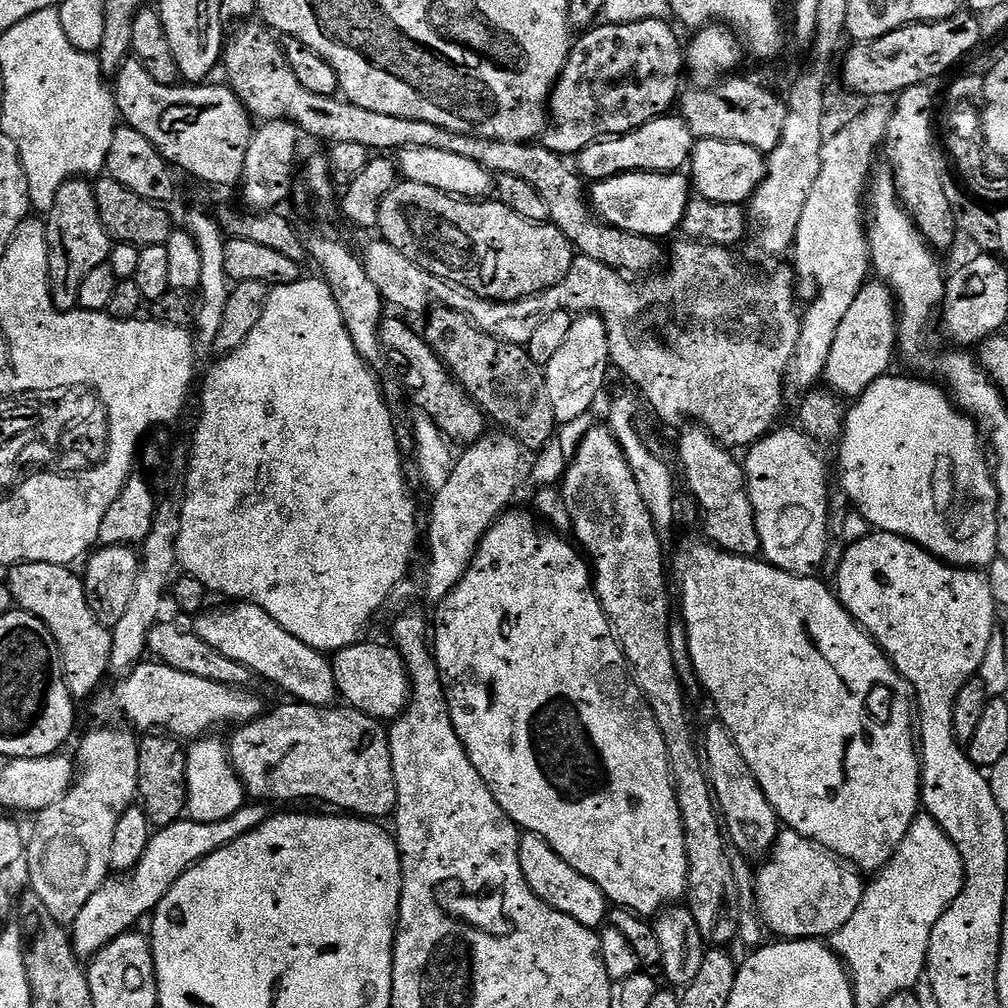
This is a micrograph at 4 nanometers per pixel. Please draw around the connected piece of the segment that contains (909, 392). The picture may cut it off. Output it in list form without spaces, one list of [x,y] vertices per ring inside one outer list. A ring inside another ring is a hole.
[[[889,374],[880,376],[861,396],[855,397],[853,404],[856,405],[853,408],[851,405],[847,409],[844,417],[844,434],[838,441],[840,468],[844,471],[844,488],[842,488],[842,492],[843,495],[848,497],[851,507],[855,511],[857,508],[872,523],[871,527],[873,529],[906,538],[918,545],[919,548],[926,549],[937,560],[943,560],[946,564],[951,564],[958,568],[984,570],[998,556],[998,522],[996,521],[998,493],[996,491],[994,472],[990,467],[990,456],[986,448],[986,453],[984,453],[984,448],[980,445],[982,432],[976,421],[968,413],[960,411],[951,395],[939,383],[936,384],[927,384],[924,380],[911,380],[908,376]]]

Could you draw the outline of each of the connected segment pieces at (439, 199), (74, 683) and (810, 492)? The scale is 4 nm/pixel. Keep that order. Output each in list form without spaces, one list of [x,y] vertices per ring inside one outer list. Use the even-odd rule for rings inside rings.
[[[404,180],[398,182],[382,198],[378,232],[394,250],[398,250],[410,262],[422,266],[430,274],[466,288],[486,300],[522,300],[545,292],[566,278],[572,269],[574,249],[571,242],[550,222],[535,224],[510,210],[492,198],[479,202],[448,196],[430,186]]]
[[[50,562],[13,564],[7,569],[6,583],[13,605],[19,611],[38,618],[50,630],[50,634],[54,634],[66,686],[73,700],[83,702],[87,696],[97,695],[96,687],[103,682],[104,675],[109,675],[112,666],[112,633],[106,626],[102,626],[102,622],[98,622],[98,618],[94,618],[83,579],[77,573],[75,576],[72,571],[69,565]]]
[[[799,427],[779,428],[769,432],[747,449],[748,457],[743,457],[742,460],[746,491],[748,500],[756,511],[756,523],[762,544],[784,544],[784,564],[780,569],[796,576],[807,576],[823,565],[830,543],[828,472],[812,449],[813,441]]]

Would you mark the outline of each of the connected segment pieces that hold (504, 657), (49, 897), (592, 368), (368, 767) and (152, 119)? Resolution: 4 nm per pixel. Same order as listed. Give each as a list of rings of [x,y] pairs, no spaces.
[[[505,512],[482,538],[476,557],[458,586],[446,599],[439,601],[436,624],[434,620],[434,655],[444,692],[448,695],[450,718],[474,770],[478,770],[487,782],[494,798],[517,828],[541,836],[563,860],[578,870],[578,874],[590,878],[590,882],[600,887],[604,897],[615,907],[617,904],[620,908],[629,908],[640,916],[652,918],[661,910],[683,901],[688,890],[686,838],[668,765],[666,742],[662,742],[652,707],[633,680],[624,651],[598,602],[589,561],[571,543],[568,545],[563,535],[548,532],[540,532],[539,526],[524,512]]]
[[[100,726],[84,736],[80,744],[79,772],[71,790],[54,806],[35,817],[36,829],[26,840],[26,865],[31,891],[46,902],[46,910],[59,924],[70,926],[74,918],[86,906],[90,894],[98,890],[109,879],[112,863],[110,846],[114,843],[114,830],[118,830],[118,818],[127,808],[133,807],[138,793],[138,758],[140,757],[140,740],[132,737],[131,731],[123,732],[120,726]]]
[[[577,315],[561,348],[554,353],[554,358],[550,358],[548,364],[543,365],[546,394],[550,396],[550,406],[554,408],[557,425],[572,424],[591,410],[592,403],[599,398],[604,388],[608,368],[610,372],[608,326],[604,323],[603,315]]]
[[[287,702],[281,708],[265,711],[264,715],[257,720],[235,729],[230,740],[230,759],[236,768],[240,780],[244,783],[247,795],[260,802],[268,800],[325,800],[333,804],[333,809],[343,810],[348,814],[355,814],[361,818],[381,818],[380,816],[391,817],[396,810],[396,783],[394,782],[394,766],[390,758],[390,742],[388,741],[388,728],[381,721],[375,720],[372,716],[362,714],[357,708],[347,706],[321,706],[318,704],[301,704],[299,702]]]
[[[129,58],[114,77],[116,110],[119,119],[145,136],[169,165],[180,167],[204,184],[236,186],[243,178],[254,120],[231,88],[212,83],[167,88],[159,84],[139,60]]]

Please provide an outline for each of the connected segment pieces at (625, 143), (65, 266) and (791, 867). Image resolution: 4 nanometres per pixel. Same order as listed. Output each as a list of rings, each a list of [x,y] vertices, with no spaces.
[[[669,114],[646,122],[646,126],[624,136],[595,140],[575,157],[574,168],[588,182],[610,179],[626,172],[679,173],[691,161],[693,147],[692,131],[684,125],[679,115]]]
[[[87,179],[67,180],[57,190],[53,208],[46,213],[46,231],[48,234],[48,289],[54,306],[59,312],[77,311],[82,282],[90,270],[108,263],[108,255],[114,243],[108,235],[106,226],[98,214],[96,189]]]
[[[781,831],[764,862],[754,872],[754,908],[761,925],[776,935],[773,937],[785,940],[831,938],[850,922],[854,910],[858,910],[858,902],[864,897],[866,880],[855,867],[797,832]]]

